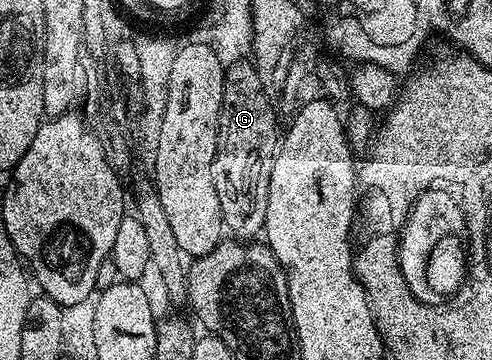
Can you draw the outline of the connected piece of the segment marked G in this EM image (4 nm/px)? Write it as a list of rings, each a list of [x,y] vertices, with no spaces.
[[[252,63],[230,64],[225,72],[223,105],[220,106],[213,176],[225,228],[232,238],[242,241],[254,240],[264,232],[271,169],[279,146],[277,119],[262,82],[261,73]]]

